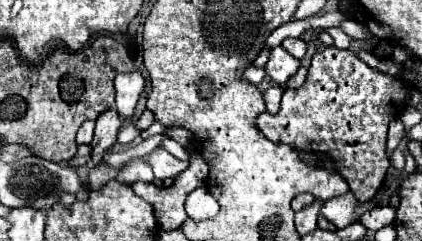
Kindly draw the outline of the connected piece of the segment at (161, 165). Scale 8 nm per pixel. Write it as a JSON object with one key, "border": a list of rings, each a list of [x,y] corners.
{"border":[[[157,146],[153,152],[145,154],[145,156],[137,156],[135,160],[143,160],[153,168],[155,178],[165,180],[165,178],[175,178],[179,172],[183,172],[183,168],[187,168],[189,162],[181,162],[177,158],[173,158],[163,146]]]}

